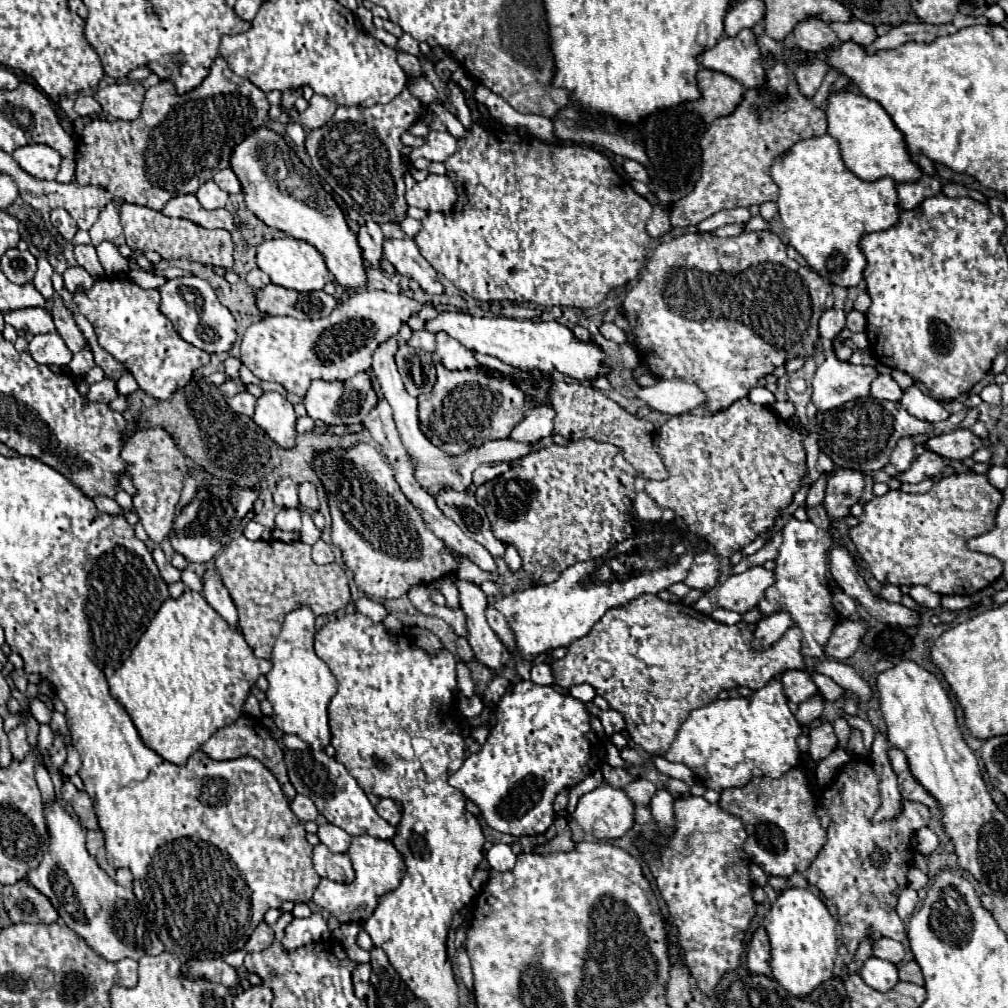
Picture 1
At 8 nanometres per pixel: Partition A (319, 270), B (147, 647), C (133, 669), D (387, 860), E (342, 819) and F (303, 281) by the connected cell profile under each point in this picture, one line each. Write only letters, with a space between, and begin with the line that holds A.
A F
B C
D
E

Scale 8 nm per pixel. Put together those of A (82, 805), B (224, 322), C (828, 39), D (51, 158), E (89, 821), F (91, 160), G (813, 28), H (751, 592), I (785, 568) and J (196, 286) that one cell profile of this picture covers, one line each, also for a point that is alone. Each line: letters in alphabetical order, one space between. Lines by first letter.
A E
B J
C G
D
F
H
I

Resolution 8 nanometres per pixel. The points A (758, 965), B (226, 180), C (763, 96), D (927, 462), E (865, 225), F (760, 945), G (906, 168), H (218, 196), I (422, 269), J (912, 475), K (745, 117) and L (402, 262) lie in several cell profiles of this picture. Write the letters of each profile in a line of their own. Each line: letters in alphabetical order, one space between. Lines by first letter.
A F
B
C K
D J
E
G
H
I L

